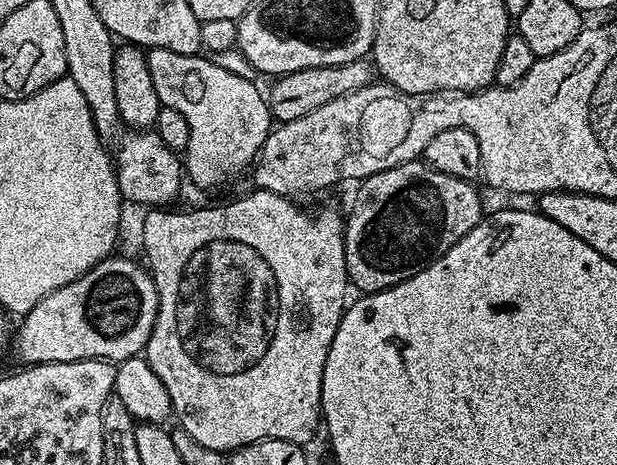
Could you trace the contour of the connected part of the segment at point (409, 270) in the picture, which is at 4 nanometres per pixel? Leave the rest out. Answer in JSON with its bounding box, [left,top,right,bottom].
[344,158,482,294]

